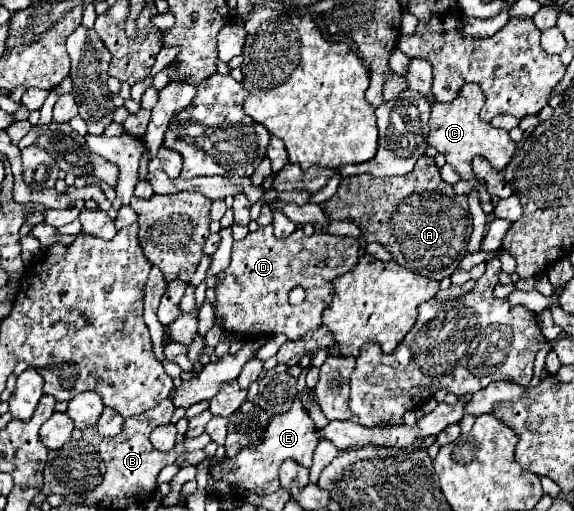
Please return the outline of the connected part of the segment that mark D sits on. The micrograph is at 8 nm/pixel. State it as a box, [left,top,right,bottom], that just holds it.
[215,225,359,341]

